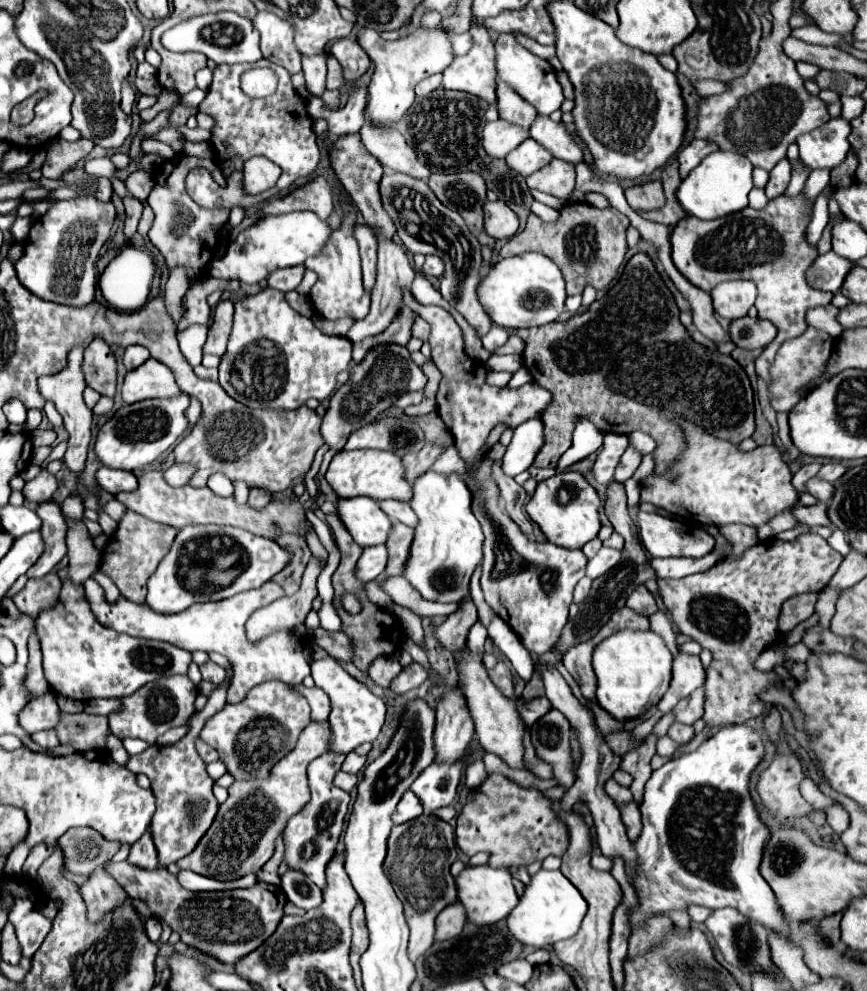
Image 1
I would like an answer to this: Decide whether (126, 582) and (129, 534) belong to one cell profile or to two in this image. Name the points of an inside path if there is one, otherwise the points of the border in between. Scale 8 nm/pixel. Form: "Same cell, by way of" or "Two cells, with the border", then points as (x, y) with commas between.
Same cell, by way of (138, 558)

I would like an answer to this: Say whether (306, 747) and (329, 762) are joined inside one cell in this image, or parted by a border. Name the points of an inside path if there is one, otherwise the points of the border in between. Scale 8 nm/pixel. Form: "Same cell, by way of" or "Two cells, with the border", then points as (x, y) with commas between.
Two cells, with the border (285, 828), (288, 821), (294, 815), (297, 815), (297, 812), (304, 809), (311, 799), (307, 778), (309, 764), (329, 750)

